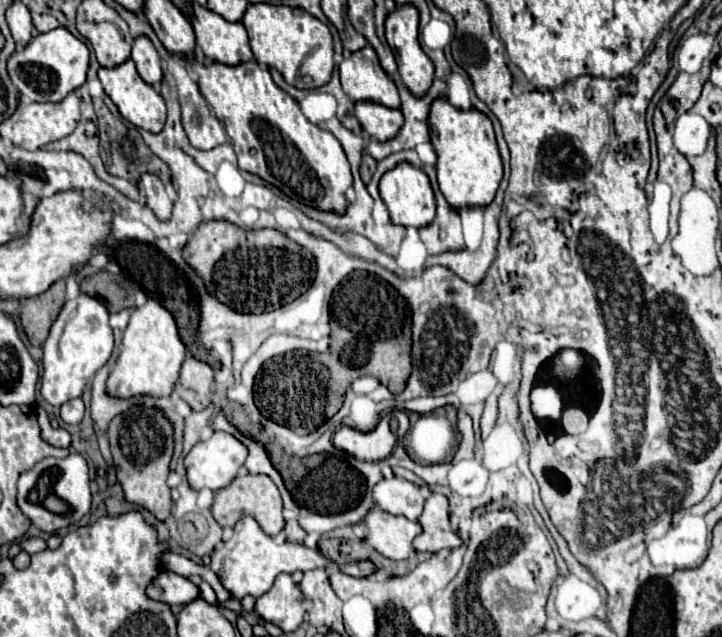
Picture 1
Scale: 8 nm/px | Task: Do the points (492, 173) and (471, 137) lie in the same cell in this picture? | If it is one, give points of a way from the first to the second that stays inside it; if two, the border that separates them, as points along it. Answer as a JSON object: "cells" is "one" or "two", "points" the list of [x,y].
{"cells":"one","points":[[491,159],[478,148]]}

